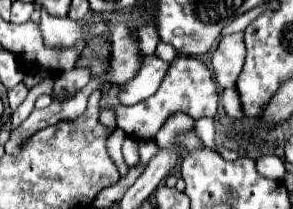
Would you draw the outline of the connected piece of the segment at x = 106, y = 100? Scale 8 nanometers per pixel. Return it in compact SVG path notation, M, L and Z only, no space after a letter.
M177 56L171 62L165 80L161 82L159 90L151 98L147 98L147 100L143 100L139 104L133 104L133 106L123 106L119 102L117 94L119 94L119 84L113 84L109 88L109 92L101 96L101 108L113 108L115 118L117 118L117 128L121 128L127 136L131 136L135 140L155 138L157 130L163 126L165 118L171 116L173 112L187 112L193 118L215 116L217 102L219 102L217 86L215 86L215 82L211 78L209 68L201 60L191 58L191 56Z

